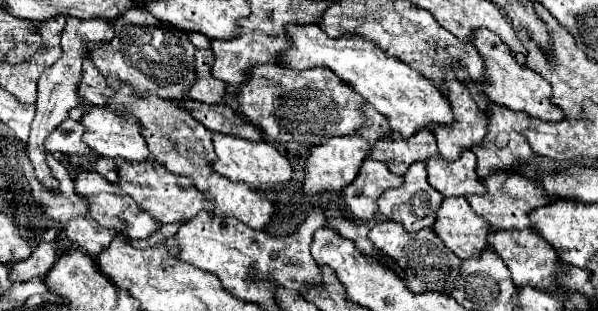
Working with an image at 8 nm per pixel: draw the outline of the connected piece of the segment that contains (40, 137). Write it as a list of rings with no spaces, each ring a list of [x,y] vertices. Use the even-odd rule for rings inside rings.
[[[66,19],[66,27],[60,35],[60,45],[62,45],[62,55],[60,59],[46,71],[42,71],[42,77],[38,79],[38,101],[36,101],[36,117],[32,121],[32,131],[28,139],[28,157],[34,163],[36,177],[50,189],[56,189],[58,181],[52,177],[50,167],[46,165],[44,157],[44,139],[62,123],[68,119],[68,111],[80,103],[78,97],[78,83],[80,83],[80,69],[82,69],[82,59],[86,57],[88,49],[84,45],[86,41],[110,41],[114,37],[114,29],[110,23],[104,19]]]

